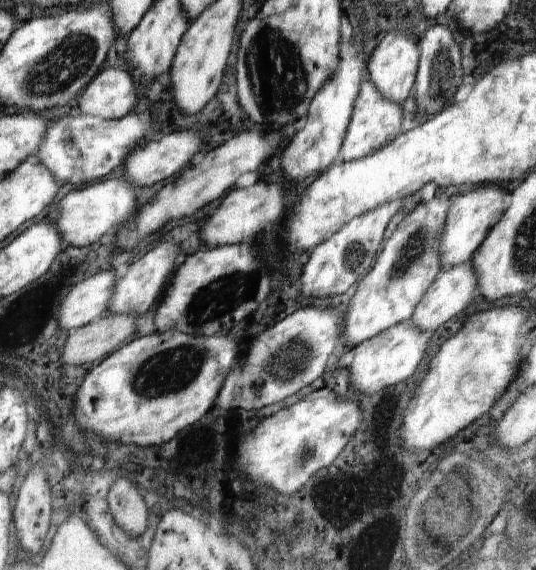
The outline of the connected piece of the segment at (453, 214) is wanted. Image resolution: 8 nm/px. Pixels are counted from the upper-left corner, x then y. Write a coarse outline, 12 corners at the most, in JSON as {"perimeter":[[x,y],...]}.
{"perimeter":[[496,184],[452,197],[439,237],[442,275],[470,262],[510,195]]}

